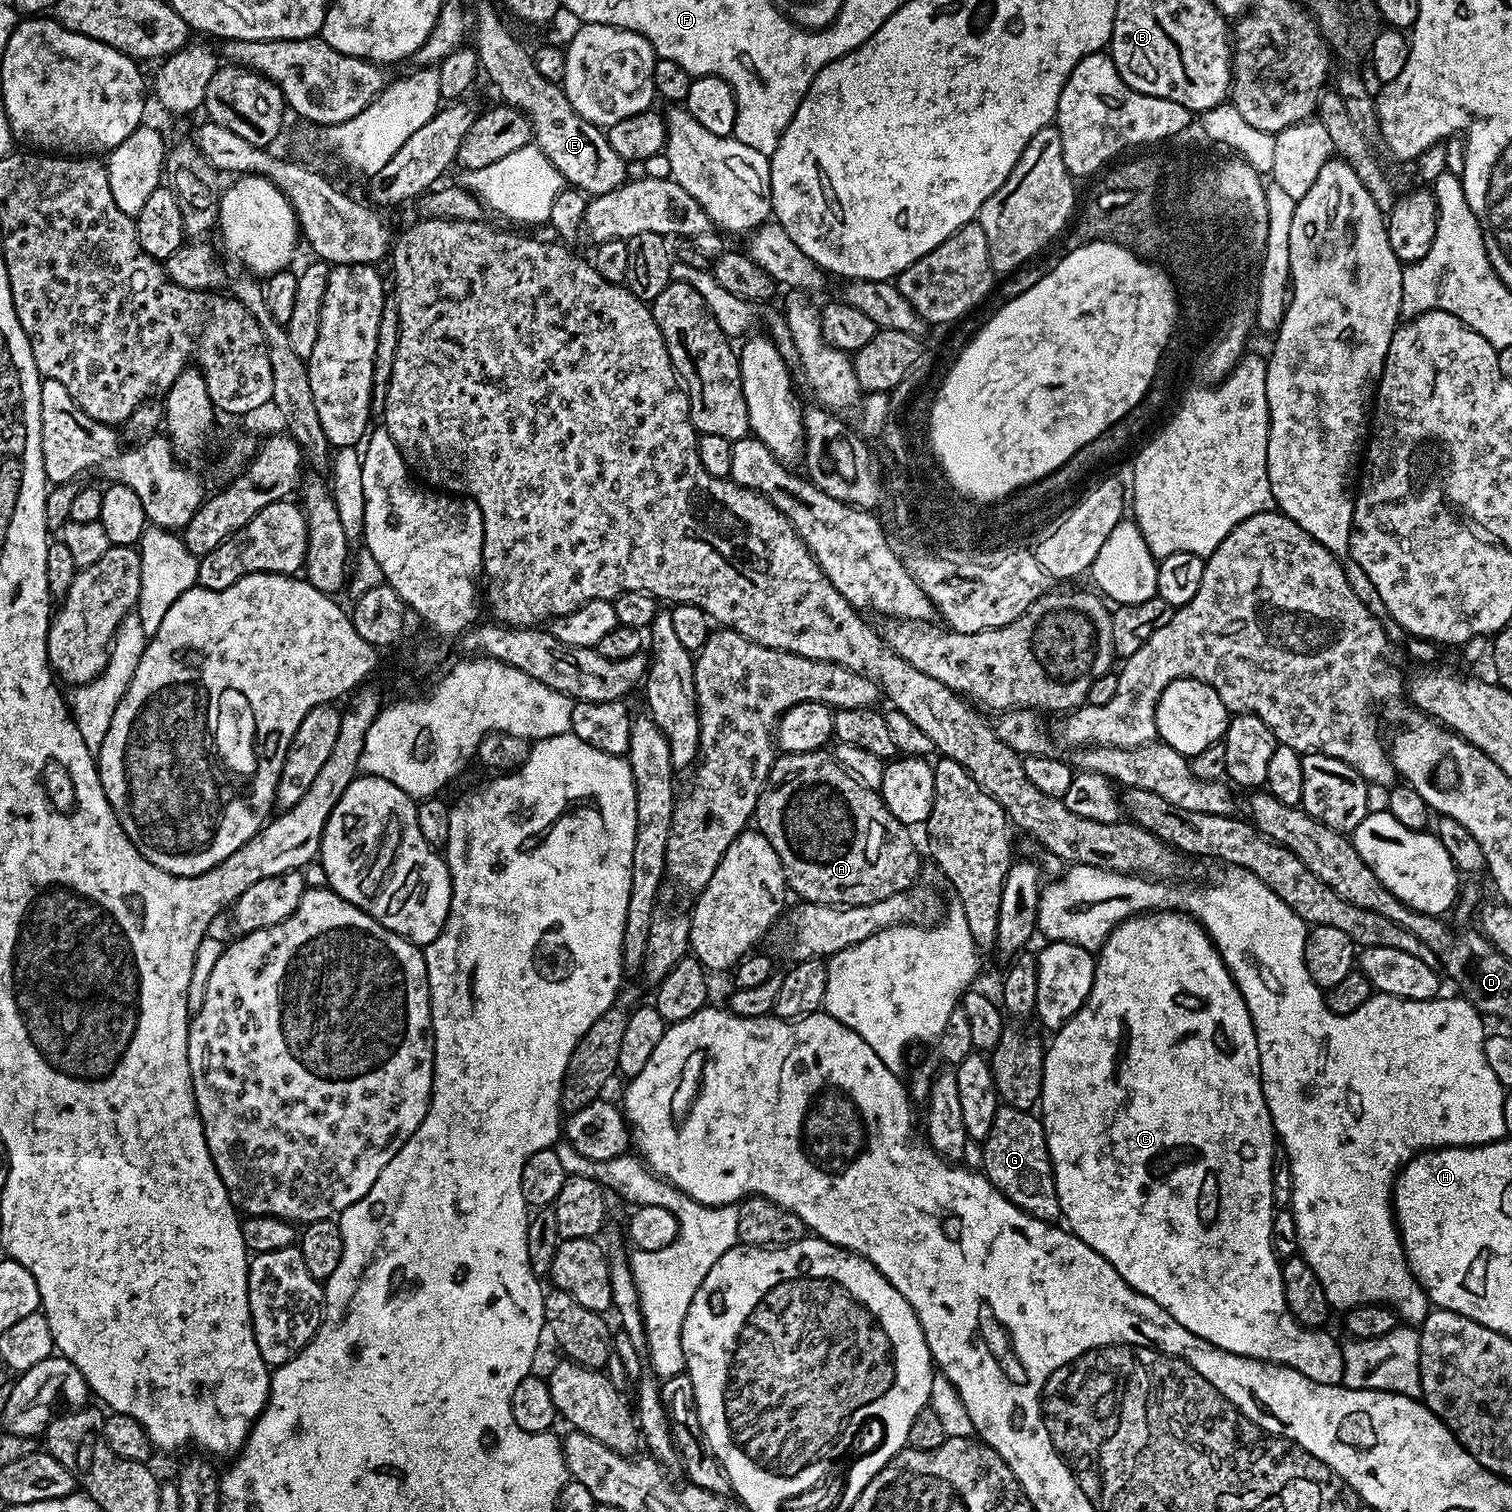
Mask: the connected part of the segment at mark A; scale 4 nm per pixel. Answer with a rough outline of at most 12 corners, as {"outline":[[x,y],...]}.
{"outline":[[828,750],[777,755],[755,827],[799,899],[913,887],[909,829]]}

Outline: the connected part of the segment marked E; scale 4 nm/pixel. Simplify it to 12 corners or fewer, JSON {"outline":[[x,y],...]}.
{"outline":[[488,4],[474,12],[479,67],[527,116],[533,141],[585,195],[627,181],[605,131]]}

